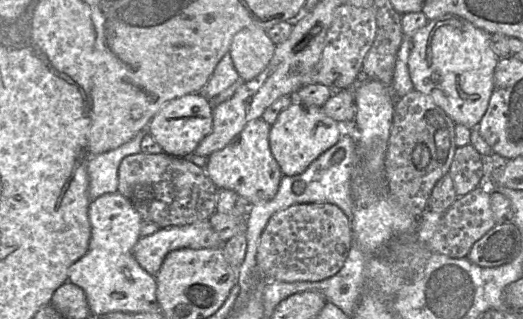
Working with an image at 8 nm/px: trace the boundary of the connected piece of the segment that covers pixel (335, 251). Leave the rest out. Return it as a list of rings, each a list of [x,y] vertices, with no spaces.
[[[328,202],[298,203],[270,217],[256,252],[257,274],[265,281],[316,282],[335,275],[353,244],[350,219]]]

